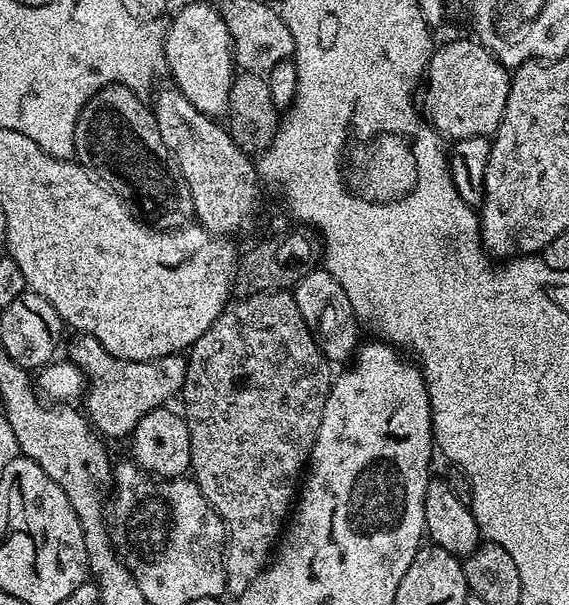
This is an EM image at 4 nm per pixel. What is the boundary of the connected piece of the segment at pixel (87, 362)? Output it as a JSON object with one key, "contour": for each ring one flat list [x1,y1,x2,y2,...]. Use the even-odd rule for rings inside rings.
{"contour":[[79,334,77,338,70,347,68,359,82,370,83,376,88,380,84,411,89,422,103,436,129,436,144,413,167,406,171,402,169,399,181,392,186,376,186,361,181,354,165,355,162,359,141,363,109,355,104,345,100,345,100,341,96,341,96,337,91,335]]}

